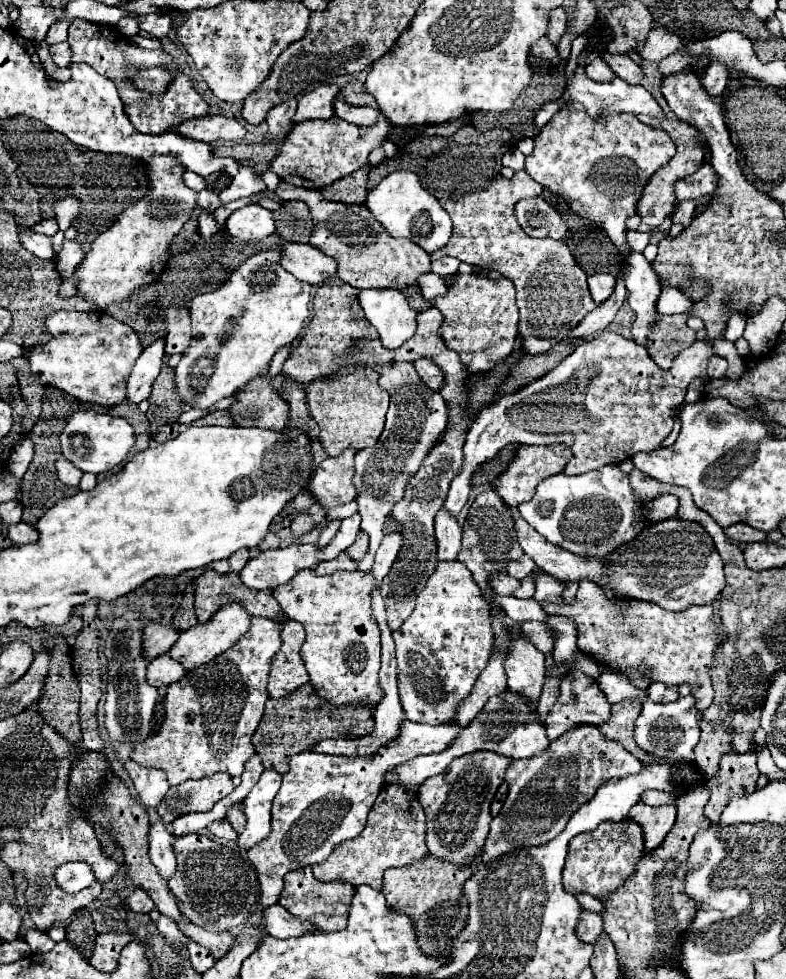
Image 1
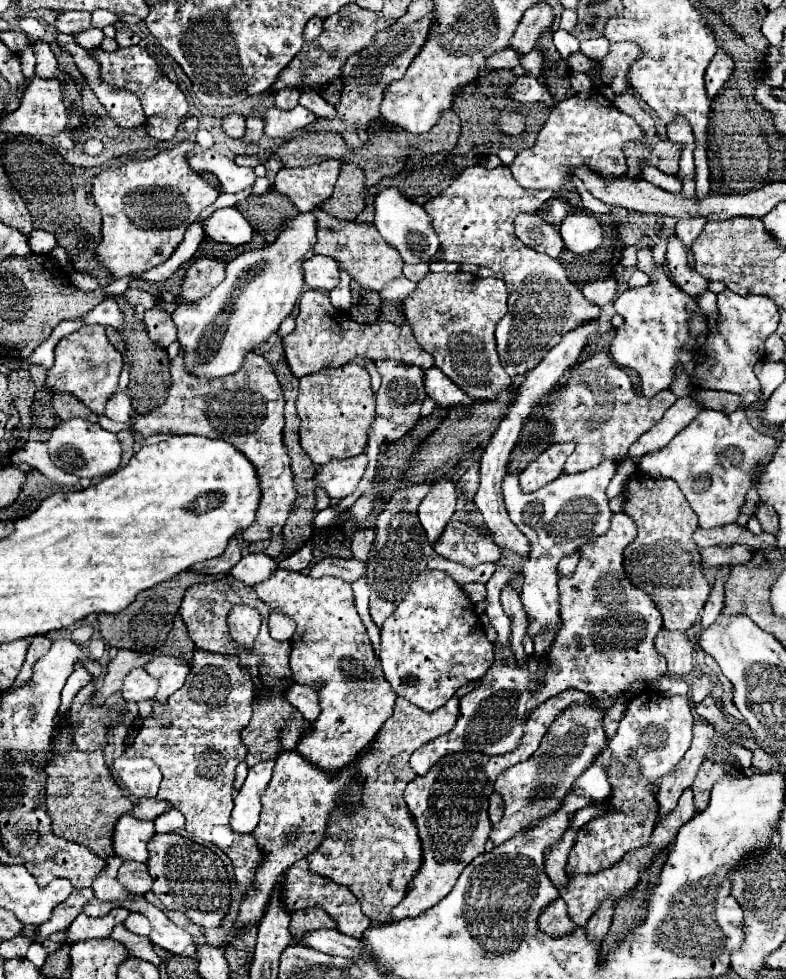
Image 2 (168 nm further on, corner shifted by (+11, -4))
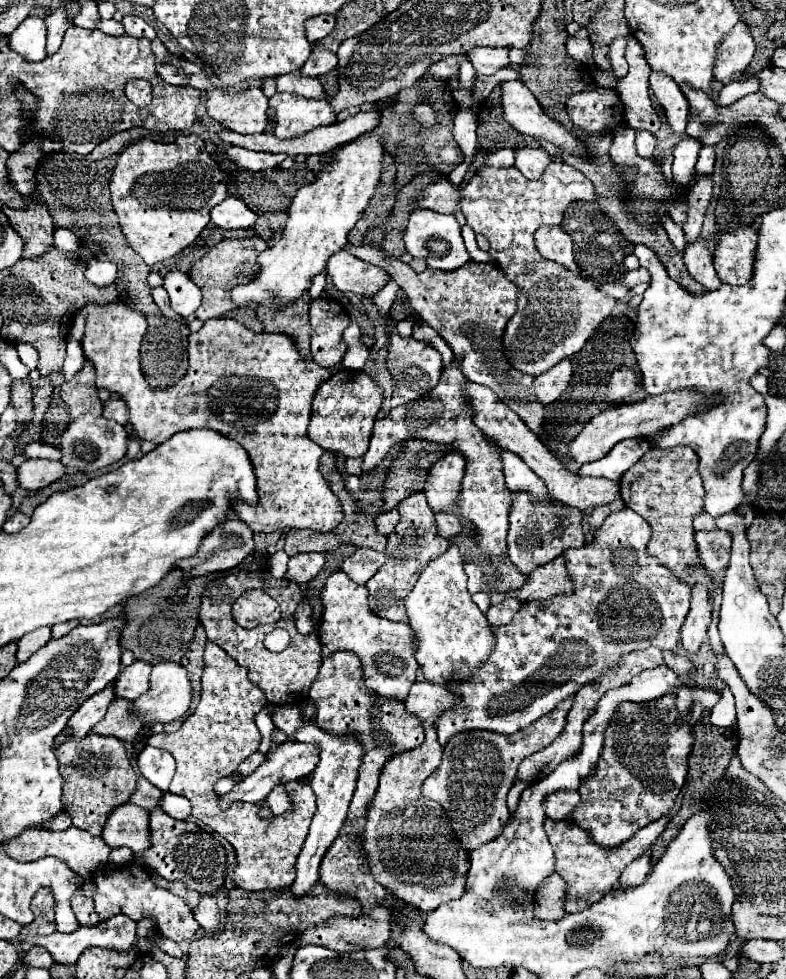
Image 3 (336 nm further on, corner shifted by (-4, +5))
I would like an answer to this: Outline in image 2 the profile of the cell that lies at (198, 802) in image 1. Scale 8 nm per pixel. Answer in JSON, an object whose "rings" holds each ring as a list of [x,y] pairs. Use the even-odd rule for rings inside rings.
{"rings":[[[138,798],[134,808],[130,810],[130,814],[138,820],[154,820],[156,816],[160,816],[162,812],[170,810],[172,804],[168,804],[166,800],[156,800],[156,798]]]}

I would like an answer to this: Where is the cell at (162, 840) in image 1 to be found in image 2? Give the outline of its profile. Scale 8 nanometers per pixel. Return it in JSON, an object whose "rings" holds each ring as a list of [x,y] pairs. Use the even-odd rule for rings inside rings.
{"rings":[[[132,814],[120,816],[114,824],[112,846],[118,858],[146,862],[148,858],[148,840],[154,836],[154,824],[146,820],[136,820]]]}

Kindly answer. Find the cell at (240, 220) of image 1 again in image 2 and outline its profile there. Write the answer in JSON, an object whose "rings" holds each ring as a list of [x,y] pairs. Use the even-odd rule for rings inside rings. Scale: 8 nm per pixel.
{"rings":[[[236,208],[212,212],[202,220],[202,228],[206,236],[210,236],[214,242],[238,246],[252,240],[252,226]]]}

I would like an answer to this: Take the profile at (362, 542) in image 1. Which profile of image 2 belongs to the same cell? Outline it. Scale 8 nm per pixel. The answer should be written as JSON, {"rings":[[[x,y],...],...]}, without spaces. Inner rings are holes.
{"rings":[[[372,528],[358,530],[354,534],[354,538],[352,538],[352,554],[354,554],[354,558],[368,562],[368,554],[370,554],[372,542],[374,542],[374,530]]]}

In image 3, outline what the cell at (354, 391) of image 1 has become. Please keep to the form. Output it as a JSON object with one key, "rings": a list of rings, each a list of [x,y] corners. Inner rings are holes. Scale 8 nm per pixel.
{"rings":[[[337,371],[323,381],[313,397],[313,415],[307,435],[325,451],[343,453],[345,457],[363,457],[369,447],[371,431],[383,403],[383,393],[377,383],[363,371]]]}

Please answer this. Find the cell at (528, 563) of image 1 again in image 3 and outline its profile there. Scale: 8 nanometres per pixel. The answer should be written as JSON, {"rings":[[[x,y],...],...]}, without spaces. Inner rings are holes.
{"rings":[[[625,507],[621,509],[619,513],[611,513],[603,525],[595,531],[593,535],[593,541],[579,547],[579,549],[567,549],[563,551],[563,557],[565,557],[565,565],[567,565],[567,571],[575,583],[575,591],[573,595],[565,595],[565,597],[553,597],[553,599],[547,599],[547,601],[527,601],[519,613],[513,617],[513,621],[509,625],[501,625],[501,627],[495,627],[495,649],[491,653],[491,657],[483,663],[481,669],[477,669],[469,679],[467,683],[459,685],[453,693],[461,697],[461,703],[451,707],[445,715],[439,717],[437,721],[437,733],[439,733],[439,745],[445,747],[447,739],[451,739],[451,735],[457,735],[459,731],[473,731],[473,729],[481,729],[481,731],[495,731],[499,735],[513,735],[515,731],[521,731],[523,727],[529,727],[531,723],[535,723],[539,717],[543,717],[545,713],[549,713],[553,707],[557,707],[557,703],[561,703],[565,697],[569,695],[575,695],[583,685],[599,679],[599,677],[605,677],[613,667],[615,663],[619,663],[619,659],[623,659],[623,655],[631,653],[631,651],[641,651],[641,649],[647,649],[647,647],[659,647],[659,649],[665,649],[665,651],[675,651],[675,647],[679,645],[679,629],[685,621],[685,615],[689,613],[689,599],[691,599],[691,593],[689,593],[689,587],[685,583],[681,583],[669,569],[665,569],[657,559],[649,557],[645,547],[651,539],[651,525],[639,515],[635,513],[633,509]]]}

